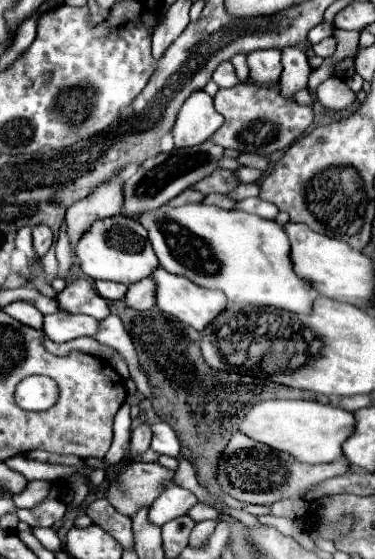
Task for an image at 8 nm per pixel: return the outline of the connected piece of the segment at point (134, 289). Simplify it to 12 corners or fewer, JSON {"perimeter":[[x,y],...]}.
{"perimeter":[[152,277],[128,285],[126,303],[146,311],[156,303]]}

